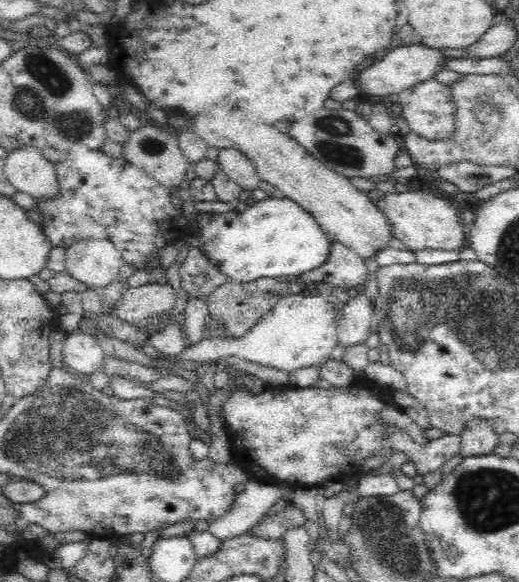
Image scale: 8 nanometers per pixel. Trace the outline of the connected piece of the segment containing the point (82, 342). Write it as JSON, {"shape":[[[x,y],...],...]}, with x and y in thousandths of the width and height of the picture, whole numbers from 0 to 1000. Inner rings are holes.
{"shape":[[[139,570],[123,581],[118,605],[121,625],[129,636],[143,643],[162,646],[177,644],[197,631],[200,598],[189,579],[156,570]]]}

